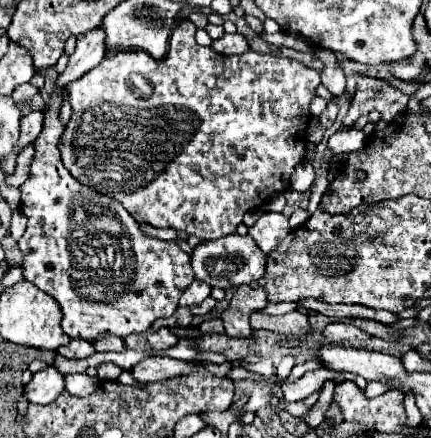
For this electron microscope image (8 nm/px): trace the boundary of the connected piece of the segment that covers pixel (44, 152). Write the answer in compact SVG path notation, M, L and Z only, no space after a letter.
M96 28L90 34L78 38L76 50L70 56L66 70L58 76L56 90L52 92L52 98L44 110L44 126L40 136L34 140L34 158L30 162L30 176L20 186L20 210L28 218L26 232L18 240L18 248L24 254L22 262L24 280L34 282L34 286L50 294L60 304L62 330L70 338L82 338L88 342L92 342L104 332L110 332L120 338L128 334L146 332L154 324L154 320L168 318L176 312L182 292L194 282L190 258L176 242L164 242L144 234L120 202L96 192L90 186L80 184L76 178L72 178L72 174L68 174L68 170L60 160L58 140L64 132L64 124L60 122L58 114L62 106L62 94L70 82L82 78L92 68L96 68L104 56L106 46L102 46L102 30Z

